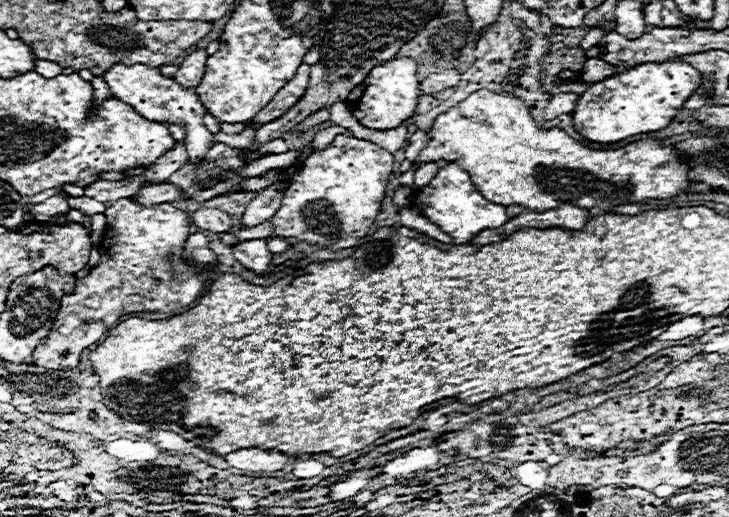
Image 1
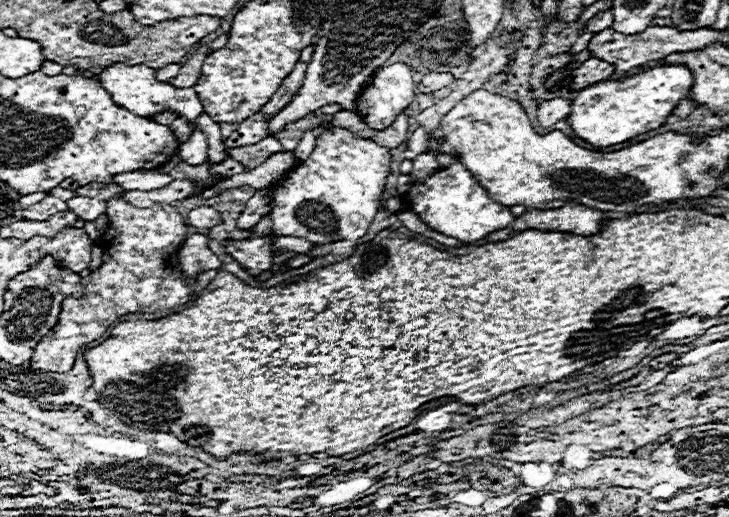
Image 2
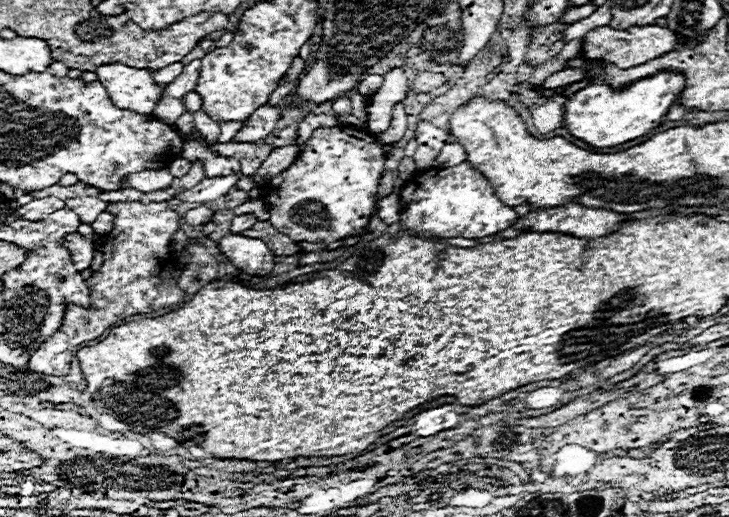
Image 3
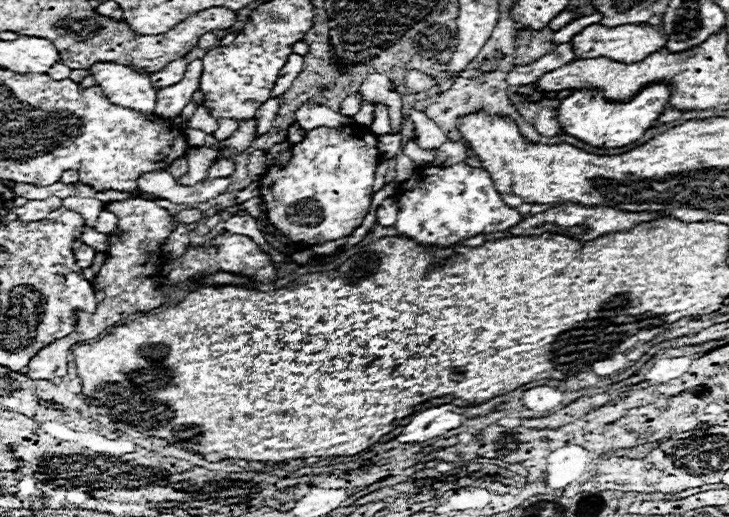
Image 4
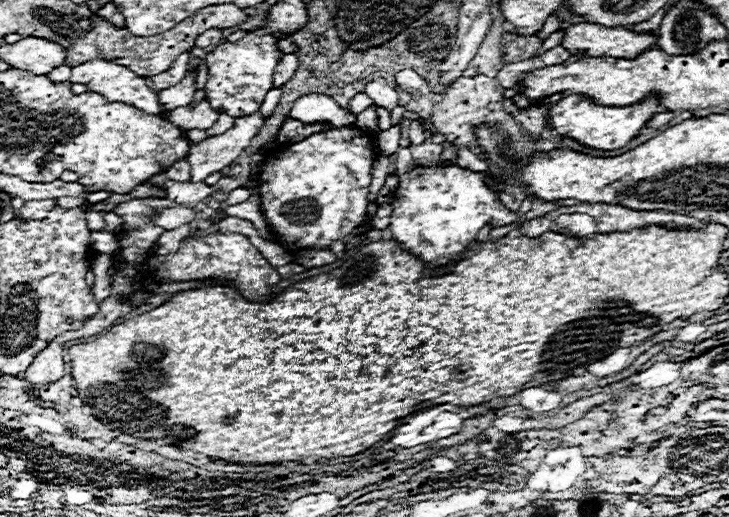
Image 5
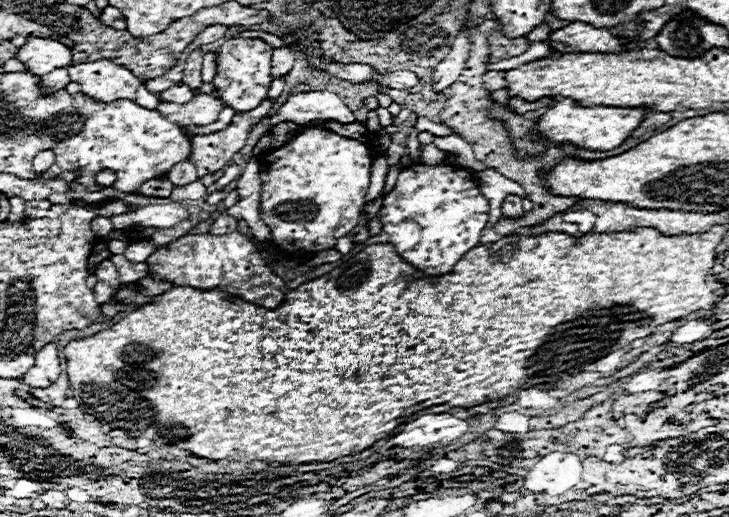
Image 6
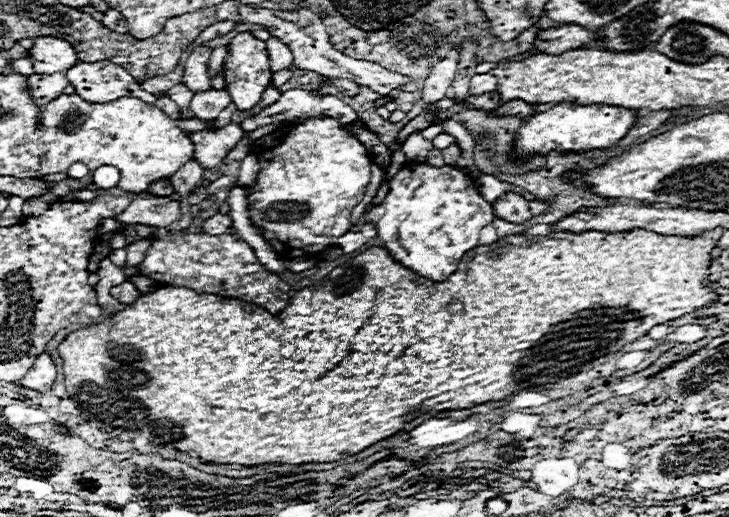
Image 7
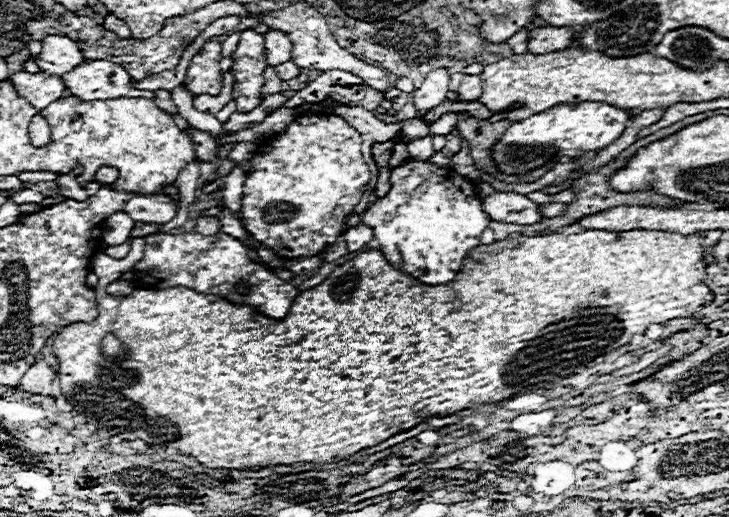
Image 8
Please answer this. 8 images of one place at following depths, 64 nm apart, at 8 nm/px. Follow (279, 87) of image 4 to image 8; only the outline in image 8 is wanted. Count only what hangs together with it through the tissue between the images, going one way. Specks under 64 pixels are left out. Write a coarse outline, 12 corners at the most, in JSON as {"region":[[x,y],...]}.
{"region":[[268,30],[264,52],[268,64],[288,62],[292,42],[282,30]]}

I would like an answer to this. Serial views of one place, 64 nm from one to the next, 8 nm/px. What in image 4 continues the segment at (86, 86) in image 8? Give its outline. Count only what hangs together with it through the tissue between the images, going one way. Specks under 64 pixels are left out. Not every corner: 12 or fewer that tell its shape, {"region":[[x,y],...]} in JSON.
{"region":[[114,62],[72,70],[94,76],[112,104],[154,114],[156,88],[148,74]]}

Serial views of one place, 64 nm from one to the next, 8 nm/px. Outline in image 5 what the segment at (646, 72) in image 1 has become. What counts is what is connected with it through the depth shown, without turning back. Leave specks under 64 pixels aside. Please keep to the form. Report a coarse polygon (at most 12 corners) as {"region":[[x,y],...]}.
{"region":[[566,96],[548,112],[560,138],[616,150],[658,112],[650,96],[598,106]]}

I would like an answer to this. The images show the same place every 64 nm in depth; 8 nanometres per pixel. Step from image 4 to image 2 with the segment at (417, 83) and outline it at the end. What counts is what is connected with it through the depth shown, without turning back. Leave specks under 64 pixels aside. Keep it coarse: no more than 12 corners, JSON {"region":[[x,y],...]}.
{"region":[[430,72],[418,82],[420,94],[452,84],[454,78],[448,72]]}

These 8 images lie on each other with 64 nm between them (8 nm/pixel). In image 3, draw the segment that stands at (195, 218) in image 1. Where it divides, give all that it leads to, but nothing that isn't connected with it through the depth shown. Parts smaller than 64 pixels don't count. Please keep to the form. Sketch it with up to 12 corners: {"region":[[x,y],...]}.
{"region":[[198,206],[188,210],[182,220],[200,226],[212,220],[212,210]]}

